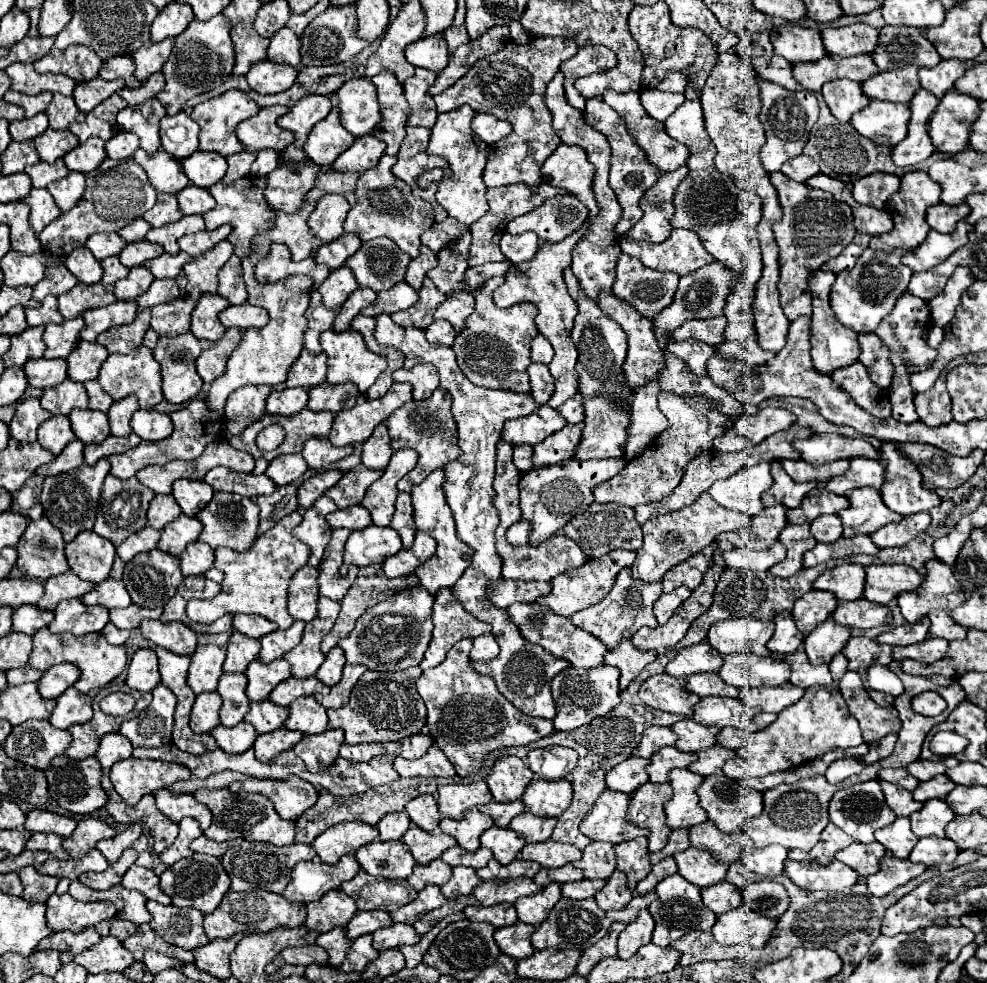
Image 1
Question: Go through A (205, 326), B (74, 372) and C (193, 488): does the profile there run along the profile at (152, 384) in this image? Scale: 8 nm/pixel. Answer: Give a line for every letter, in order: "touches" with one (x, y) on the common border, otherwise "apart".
A: apart
B: touches (101, 365)
C: apart

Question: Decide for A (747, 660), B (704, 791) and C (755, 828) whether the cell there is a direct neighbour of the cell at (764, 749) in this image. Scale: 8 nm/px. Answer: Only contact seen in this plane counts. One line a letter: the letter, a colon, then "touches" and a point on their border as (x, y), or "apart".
A: apart
B: touches (731, 778)
C: touches (800, 779)

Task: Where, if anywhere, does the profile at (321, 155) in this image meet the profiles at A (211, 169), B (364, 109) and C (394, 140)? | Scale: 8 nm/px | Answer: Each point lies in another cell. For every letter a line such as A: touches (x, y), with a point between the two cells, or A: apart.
A: apart
B: touches (341, 118)
C: apart

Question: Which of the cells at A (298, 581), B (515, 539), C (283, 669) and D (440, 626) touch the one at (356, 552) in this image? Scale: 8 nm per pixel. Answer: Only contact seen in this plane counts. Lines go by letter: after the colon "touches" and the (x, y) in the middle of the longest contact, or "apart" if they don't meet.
A: apart
B: apart
C: apart
D: apart

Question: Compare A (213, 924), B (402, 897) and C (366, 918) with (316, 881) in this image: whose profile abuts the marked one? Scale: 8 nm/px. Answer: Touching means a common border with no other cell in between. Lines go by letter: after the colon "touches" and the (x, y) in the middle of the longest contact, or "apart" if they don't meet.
A: touches (293, 900)
B: touches (349, 879)
C: apart

